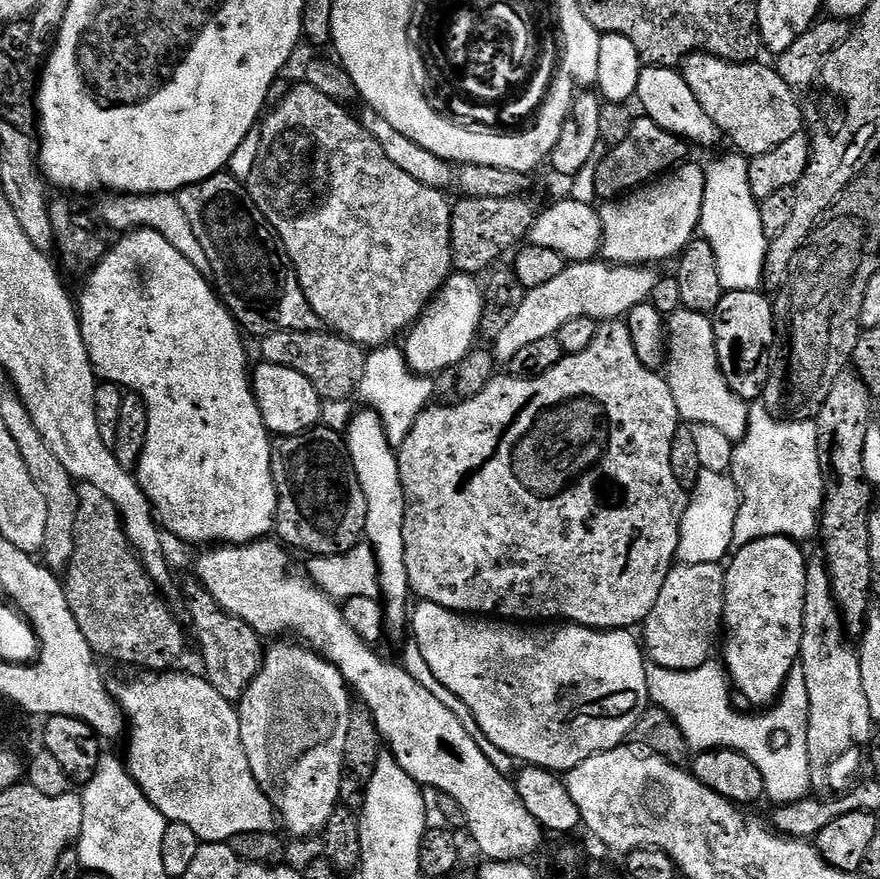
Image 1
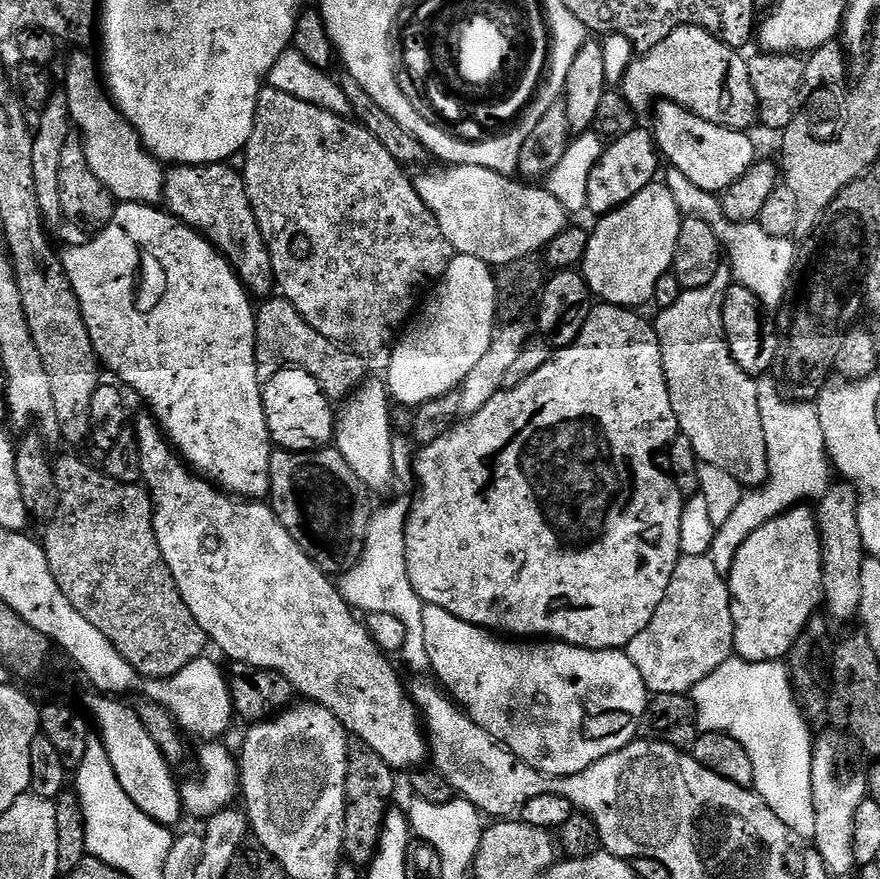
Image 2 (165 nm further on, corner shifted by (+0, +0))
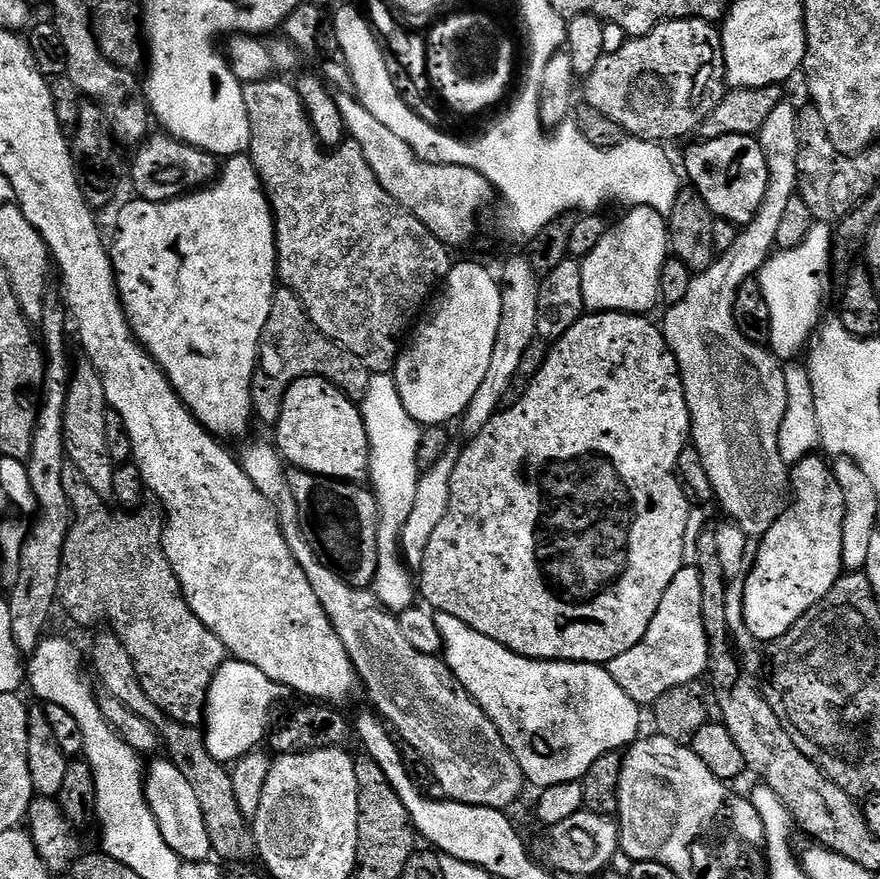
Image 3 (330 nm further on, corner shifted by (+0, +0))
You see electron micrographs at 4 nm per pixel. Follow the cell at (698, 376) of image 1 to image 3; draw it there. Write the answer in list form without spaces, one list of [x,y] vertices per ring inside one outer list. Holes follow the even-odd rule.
[[[778,102],[770,110],[770,114],[766,118],[766,122],[762,122],[758,139],[762,150],[768,153],[768,185],[766,186],[766,198],[762,202],[762,206],[758,210],[756,217],[751,220],[748,225],[737,235],[734,246],[730,246],[730,250],[719,253],[716,260],[704,272],[697,272],[693,275],[690,282],[690,291],[686,293],[686,298],[682,298],[682,302],[671,305],[667,309],[668,317],[662,323],[662,331],[664,339],[668,341],[669,348],[676,355],[676,362],[680,365],[680,374],[684,377],[684,393],[686,394],[686,402],[688,403],[688,414],[692,417],[692,427],[690,429],[690,440],[694,447],[698,450],[698,454],[702,458],[702,462],[706,466],[706,474],[708,481],[712,484],[712,492],[714,496],[720,499],[720,504],[724,507],[724,512],[729,521],[735,524],[737,528],[743,530],[749,538],[759,538],[765,536],[774,526],[774,522],[778,522],[778,518],[789,506],[790,503],[790,465],[782,458],[782,450],[778,450],[778,430],[782,430],[782,418],[786,418],[786,374],[784,373],[784,364],[776,359],[763,343],[754,341],[750,337],[744,335],[744,331],[736,325],[736,315],[734,314],[734,298],[738,294],[738,290],[742,286],[744,280],[753,279],[759,273],[763,264],[768,261],[776,248],[776,235],[778,234],[778,225],[782,219],[782,213],[786,210],[787,203],[790,198],[797,195],[798,181],[800,171],[798,170],[798,154],[800,153],[800,143],[798,142],[798,126],[800,118],[798,115],[797,105],[784,104]]]

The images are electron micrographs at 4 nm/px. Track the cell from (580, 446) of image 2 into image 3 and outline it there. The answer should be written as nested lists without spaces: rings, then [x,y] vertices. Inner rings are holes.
[[[592,312],[581,316],[578,322],[574,322],[574,326],[570,326],[570,330],[566,330],[560,340],[555,341],[549,347],[544,365],[536,372],[535,378],[528,383],[526,394],[522,394],[519,402],[514,406],[497,411],[496,415],[490,418],[490,422],[486,422],[482,431],[467,441],[468,445],[465,446],[464,453],[455,457],[454,474],[450,478],[448,509],[442,522],[438,522],[438,530],[434,530],[434,534],[430,534],[430,542],[426,546],[422,562],[418,566],[418,572],[420,572],[418,592],[419,595],[420,592],[424,595],[421,596],[423,603],[430,605],[436,612],[454,614],[454,618],[462,618],[462,622],[466,622],[466,626],[478,630],[478,634],[486,634],[486,638],[494,638],[494,642],[506,646],[519,656],[525,656],[527,660],[565,660],[579,664],[606,666],[614,658],[626,654],[626,650],[638,646],[638,642],[646,634],[646,630],[658,610],[658,602],[662,602],[662,594],[666,590],[666,586],[670,586],[670,582],[674,582],[674,574],[678,574],[678,570],[685,567],[684,543],[686,542],[686,522],[690,511],[690,497],[680,482],[676,467],[676,460],[689,443],[692,427],[692,417],[688,414],[688,403],[684,393],[684,377],[680,374],[680,365],[676,362],[676,355],[672,353],[668,341],[664,339],[663,331],[657,325],[655,328],[648,319],[647,315],[634,312]]]

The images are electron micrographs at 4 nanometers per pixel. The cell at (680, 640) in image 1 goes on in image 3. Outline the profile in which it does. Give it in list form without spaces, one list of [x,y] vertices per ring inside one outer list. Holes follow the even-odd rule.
[[[685,566],[666,586],[662,602],[658,602],[658,610],[638,646],[626,650],[606,667],[614,682],[636,704],[651,706],[666,690],[699,681],[700,675],[707,673],[709,659],[708,635],[702,622],[702,578],[695,566]]]

